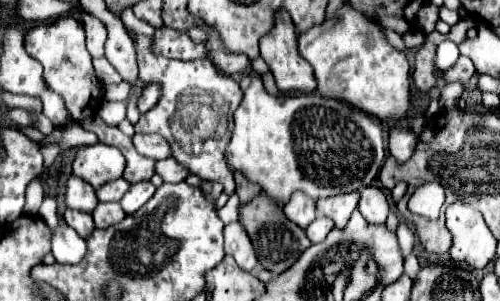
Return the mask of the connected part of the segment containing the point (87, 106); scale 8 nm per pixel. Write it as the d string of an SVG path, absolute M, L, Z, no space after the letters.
M62 16L54 24L36 24L26 32L26 52L36 58L44 66L44 82L46 86L60 94L66 102L66 110L72 120L82 122L98 112L98 104L90 104L94 92L98 90L98 100L102 96L102 88L94 74L92 58L84 44L84 28L72 16Z

